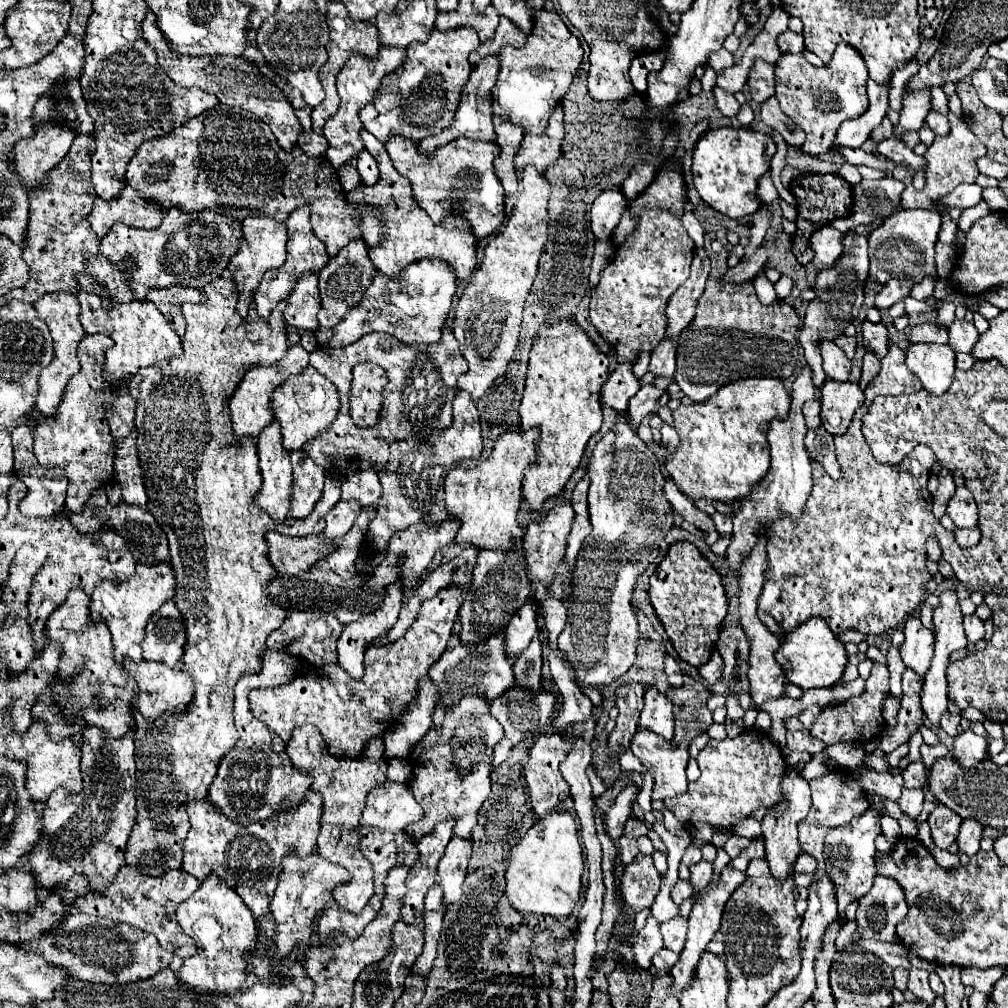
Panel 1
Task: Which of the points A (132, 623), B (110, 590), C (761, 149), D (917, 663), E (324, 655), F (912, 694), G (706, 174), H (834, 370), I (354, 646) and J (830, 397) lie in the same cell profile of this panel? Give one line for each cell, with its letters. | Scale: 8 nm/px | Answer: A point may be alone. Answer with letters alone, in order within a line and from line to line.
A B
C G
D
E
F
H
I
J

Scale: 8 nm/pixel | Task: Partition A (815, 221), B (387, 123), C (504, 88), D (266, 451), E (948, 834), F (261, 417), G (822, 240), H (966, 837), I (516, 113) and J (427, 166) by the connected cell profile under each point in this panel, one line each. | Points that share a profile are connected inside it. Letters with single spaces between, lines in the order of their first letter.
A
B
C I
D
E
F
G
H
J

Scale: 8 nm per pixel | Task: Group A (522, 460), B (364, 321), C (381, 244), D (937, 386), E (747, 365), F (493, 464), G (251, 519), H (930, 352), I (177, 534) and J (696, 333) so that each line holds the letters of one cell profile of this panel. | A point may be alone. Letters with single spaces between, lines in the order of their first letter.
A F
B
C
D H
E J
G I

